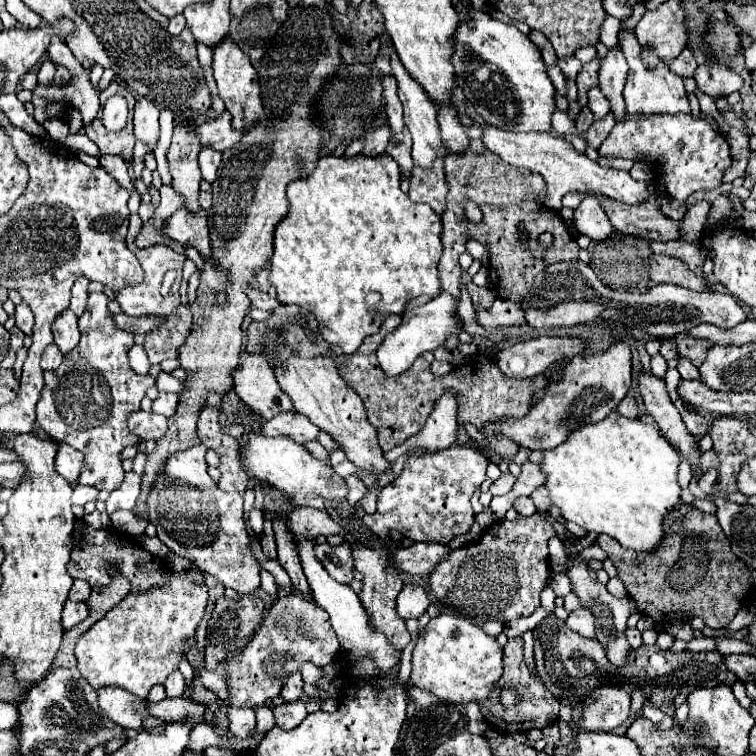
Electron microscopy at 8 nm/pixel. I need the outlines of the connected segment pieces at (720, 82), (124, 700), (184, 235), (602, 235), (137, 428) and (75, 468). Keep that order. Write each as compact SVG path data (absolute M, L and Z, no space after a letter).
M704 62L698 66L694 80L698 84L698 90L712 98L730 96L732 92L738 92L742 86L742 78L734 70L726 66L716 66L710 62Z
M116 686L100 688L98 700L100 700L100 708L104 710L104 714L116 724L120 724L122 728L142 730L144 720L150 716L148 706L144 706L142 698L128 694L126 690L120 690Z
M180 208L166 220L164 234L176 240L180 246L192 244L202 254L202 258L208 260L210 238L208 238L208 224L204 210L192 214L186 208Z
M592 196L584 198L582 204L574 210L574 226L580 234L586 234L596 242L610 238L612 232L614 232L614 226L608 220L604 208Z
M136 410L134 414L128 416L128 428L140 440L156 440L156 438L164 436L168 424L166 424L166 418L160 414Z
M56 442L58 452L56 452L56 472L64 476L68 482L76 482L80 476L80 470L84 466L84 456L80 450L68 446L66 442Z

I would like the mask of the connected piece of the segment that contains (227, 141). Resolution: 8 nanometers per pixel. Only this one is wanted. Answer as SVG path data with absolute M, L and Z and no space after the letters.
M224 112L222 116L212 118L212 120L204 122L202 126L196 126L196 134L200 138L200 146L222 152L222 150L230 148L234 142L238 142L244 132L232 130L230 122L232 122L232 116L228 112Z

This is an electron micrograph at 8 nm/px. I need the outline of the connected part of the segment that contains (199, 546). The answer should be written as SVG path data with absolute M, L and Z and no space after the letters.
M202 444L192 446L184 452L176 452L168 456L164 462L164 474L156 478L156 486L148 496L148 522L156 526L158 538L178 556L194 562L202 572L216 576L224 588L232 588L238 594L252 594L260 588L260 562L254 558L250 548L250 536L244 522L244 500L240 494L228 494L216 486L216 482L208 476L206 468L206 448Z

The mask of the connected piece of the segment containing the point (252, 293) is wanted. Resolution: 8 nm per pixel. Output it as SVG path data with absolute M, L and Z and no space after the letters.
M256 288L248 290L248 296L250 296L250 300L252 300L252 306L262 308L262 310L268 310L268 312L272 312L272 310L280 304L276 298L270 298L266 292L260 292L260 290L256 290Z

